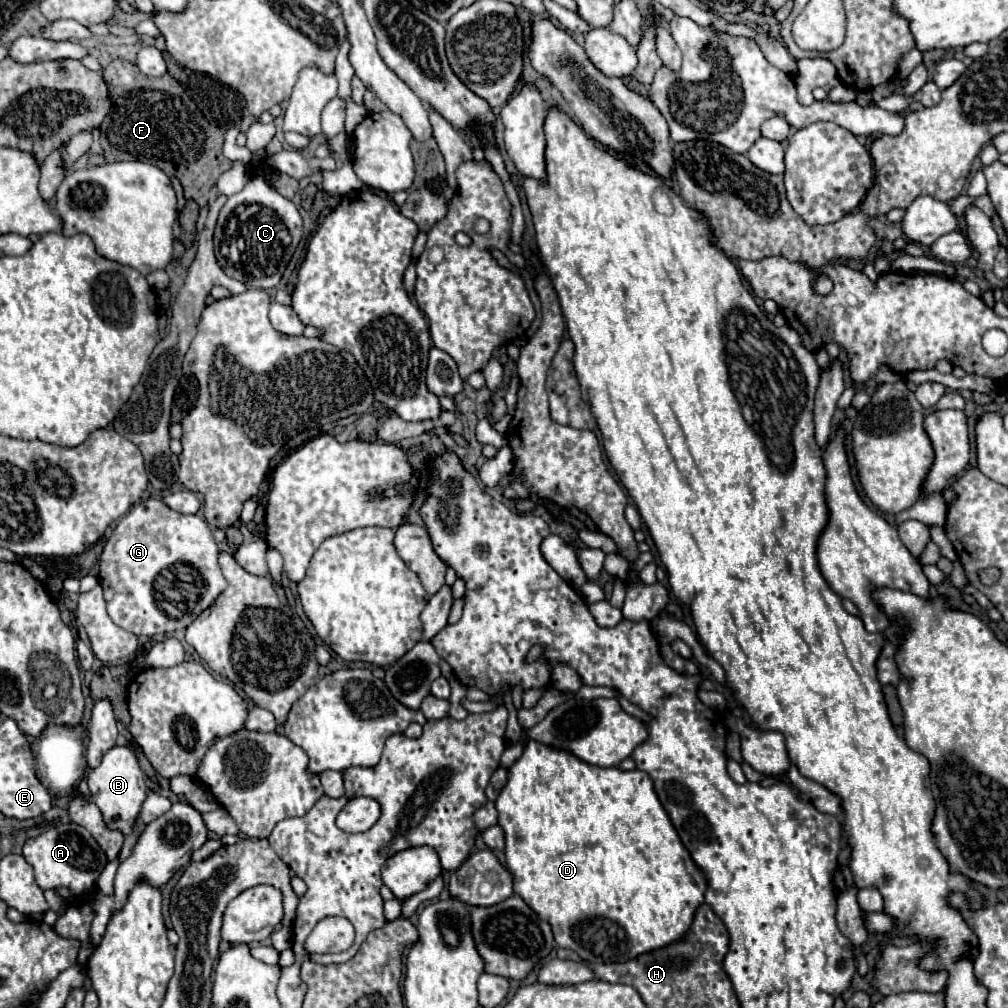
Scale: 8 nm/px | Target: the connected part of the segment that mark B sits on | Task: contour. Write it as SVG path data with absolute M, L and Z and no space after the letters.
M112 746L98 768L88 772L88 788L92 794L94 804L100 808L108 828L118 828L124 834L130 834L140 812L140 806L146 798L146 774L138 766L134 752L128 746Z

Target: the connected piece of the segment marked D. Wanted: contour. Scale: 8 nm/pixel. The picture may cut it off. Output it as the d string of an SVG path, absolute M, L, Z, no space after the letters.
M528 740L522 756L510 766L508 782L500 790L494 804L498 810L498 824L504 830L506 864L514 876L514 892L518 896L522 896L522 900L526 900L526 904L530 904L530 908L534 908L534 912L538 916L542 916L542 920L550 922L556 944L560 948L570 948L582 960L592 962L592 964L626 962L630 958L636 958L642 952L666 946L674 940L680 940L684 936L684 932L690 928L696 908L704 902L706 880L704 880L702 872L696 868L696 864L692 862L684 844L680 842L676 828L672 826L666 810L662 808L662 804L654 792L654 782L646 772L592 766L592 764L586 764L584 760L576 758L568 750L558 750L558 748L550 748L548 744L538 744L536 740Z

